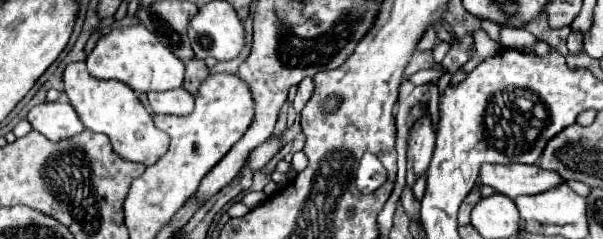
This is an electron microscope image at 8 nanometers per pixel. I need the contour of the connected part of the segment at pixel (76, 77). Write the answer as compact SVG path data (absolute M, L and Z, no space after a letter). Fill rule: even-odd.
M85 63L67 65L63 81L65 81L65 93L69 95L69 101L77 111L79 119L83 121L85 129L93 133L105 133L111 139L113 151L121 159L143 163L149 167L167 153L169 137L153 125L153 117L141 105L135 91L129 89L125 83L115 79L111 81L95 79L85 71Z

